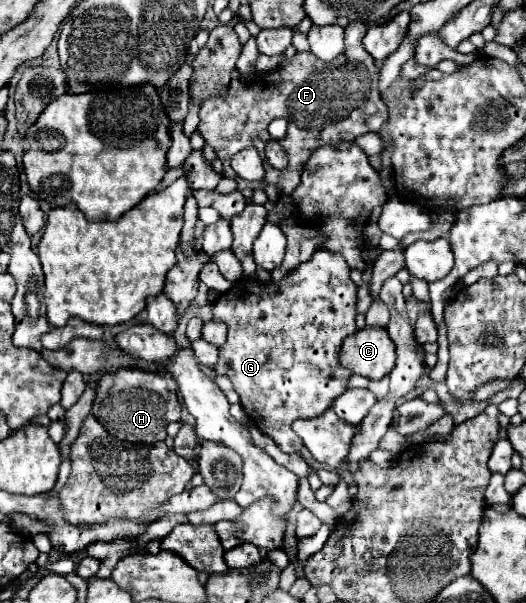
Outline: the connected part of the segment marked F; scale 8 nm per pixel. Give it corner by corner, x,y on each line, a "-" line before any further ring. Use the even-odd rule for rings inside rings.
362,22
346,26
346,48
344,56
338,56
332,64
316,62
310,52
298,52
290,62
268,76
256,76
248,84
232,80
228,88
228,100
206,100
200,108
198,132
208,146
212,146
218,158
224,162
224,176
236,180
238,190
260,188
274,184
278,192
290,194
300,184
300,168
308,154
324,144
338,140
354,140
366,132
378,132
388,120
388,106
384,106
378,92
378,68
362,46
366,26
-
274,118
288,120
288,132
282,138
282,148
288,152
288,168
280,174
266,164
266,174
258,182
242,180
230,166
230,158
254,146
264,158
264,146
270,140
268,124

